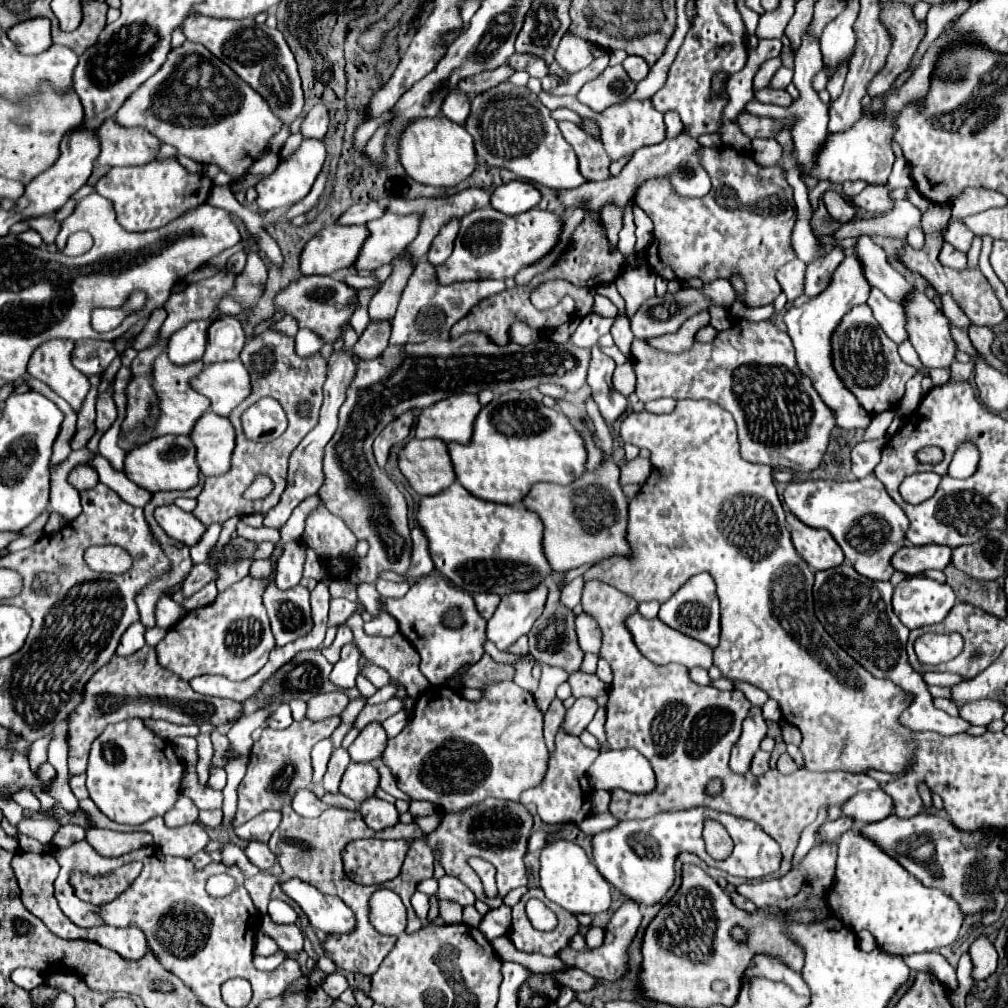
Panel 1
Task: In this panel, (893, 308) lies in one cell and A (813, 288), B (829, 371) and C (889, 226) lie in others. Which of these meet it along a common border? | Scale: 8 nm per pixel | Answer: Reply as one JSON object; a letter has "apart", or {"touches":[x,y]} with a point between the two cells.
{"A":"apart","B":{"touches":[868,294]},"C":"apart"}

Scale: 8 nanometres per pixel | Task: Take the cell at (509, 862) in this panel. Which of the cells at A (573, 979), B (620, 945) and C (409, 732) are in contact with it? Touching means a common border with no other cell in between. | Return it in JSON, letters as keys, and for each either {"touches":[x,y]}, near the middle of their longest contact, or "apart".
{"A":"apart","B":"apart","C":{"touches":[481,802]}}

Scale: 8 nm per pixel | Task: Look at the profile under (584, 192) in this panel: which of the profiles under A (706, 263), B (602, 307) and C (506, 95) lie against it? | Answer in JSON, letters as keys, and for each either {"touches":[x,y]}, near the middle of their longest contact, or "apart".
{"A":{"touches":[673,190]},"B":"apart","C":{"touches":[573,188]}}

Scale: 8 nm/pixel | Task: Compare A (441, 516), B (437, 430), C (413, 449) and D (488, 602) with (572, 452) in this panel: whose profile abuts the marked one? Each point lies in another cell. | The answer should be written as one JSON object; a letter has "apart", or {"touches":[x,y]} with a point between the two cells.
{"A":{"touches":[484,498]},"B":{"touches":[472,432]},"C":{"touches":[452,462]},"D":"apart"}

